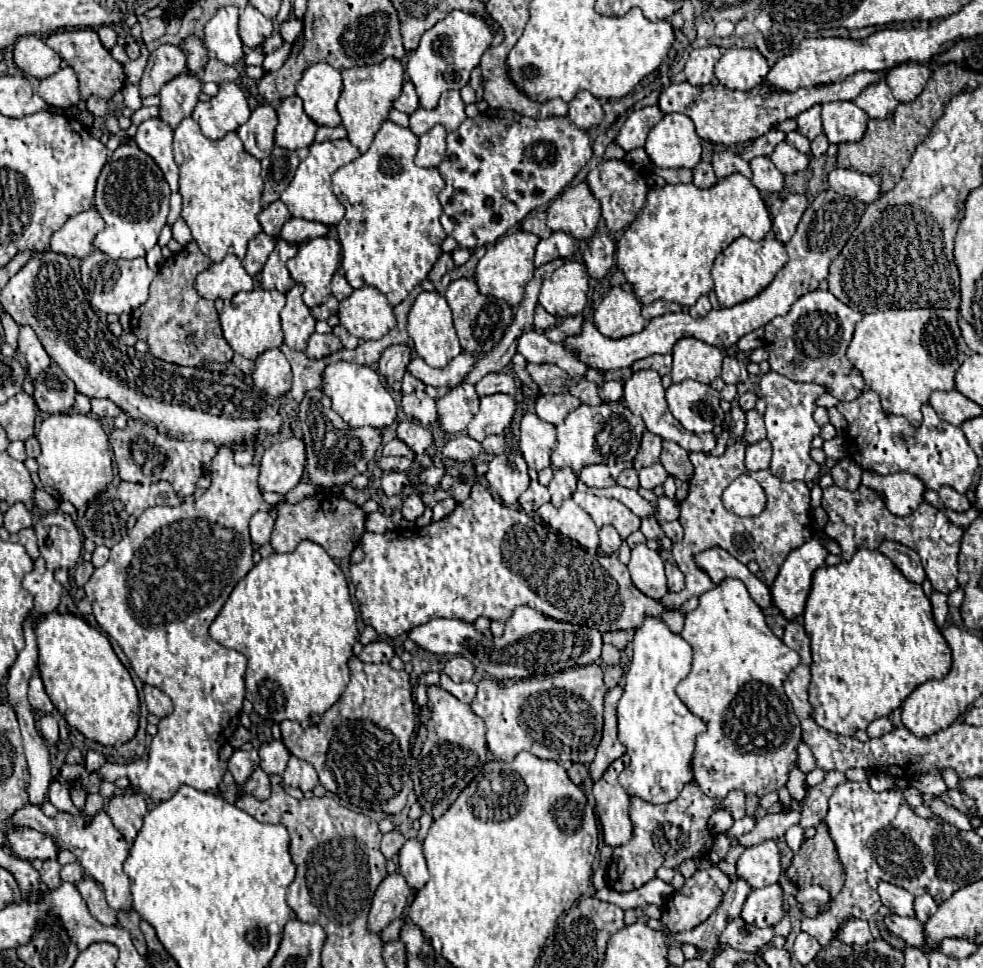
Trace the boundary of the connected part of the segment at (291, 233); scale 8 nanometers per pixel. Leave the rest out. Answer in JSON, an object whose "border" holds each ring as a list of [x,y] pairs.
{"border":[[[291,218],[285,222],[279,238],[291,244],[301,244],[307,242],[311,238],[319,238],[319,236],[327,236],[329,226],[319,224],[319,222],[307,222],[301,218]]]}

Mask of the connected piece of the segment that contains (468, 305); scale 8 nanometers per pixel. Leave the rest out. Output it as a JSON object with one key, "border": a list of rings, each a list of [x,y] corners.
{"border":[[[461,278],[461,280],[451,282],[445,298],[449,302],[449,308],[453,310],[453,322],[455,322],[455,330],[457,330],[461,348],[467,354],[475,354],[475,356],[489,354],[503,338],[505,328],[513,322],[513,312],[507,306],[507,302],[503,302],[503,300],[493,302],[493,298],[479,294],[477,284],[473,280]]]}

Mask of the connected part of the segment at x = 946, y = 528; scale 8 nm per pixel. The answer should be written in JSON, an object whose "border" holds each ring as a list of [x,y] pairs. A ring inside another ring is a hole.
{"border":[[[839,486],[825,488],[821,506],[829,514],[825,532],[829,538],[833,538],[841,546],[843,560],[851,560],[857,550],[863,550],[863,548],[877,550],[883,540],[895,540],[913,548],[921,556],[925,574],[937,592],[951,594],[957,590],[957,554],[959,554],[963,528],[953,524],[935,506],[921,502],[921,506],[913,514],[895,516],[887,510],[885,502],[877,496],[875,490],[867,490],[863,486],[857,492],[843,490]]]}

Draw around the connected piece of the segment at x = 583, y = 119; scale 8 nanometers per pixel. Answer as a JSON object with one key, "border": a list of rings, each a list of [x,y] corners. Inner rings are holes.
{"border":[[[579,92],[571,102],[569,102],[569,114],[567,118],[579,126],[581,130],[589,130],[597,126],[603,120],[603,108],[599,100],[591,92]]]}

